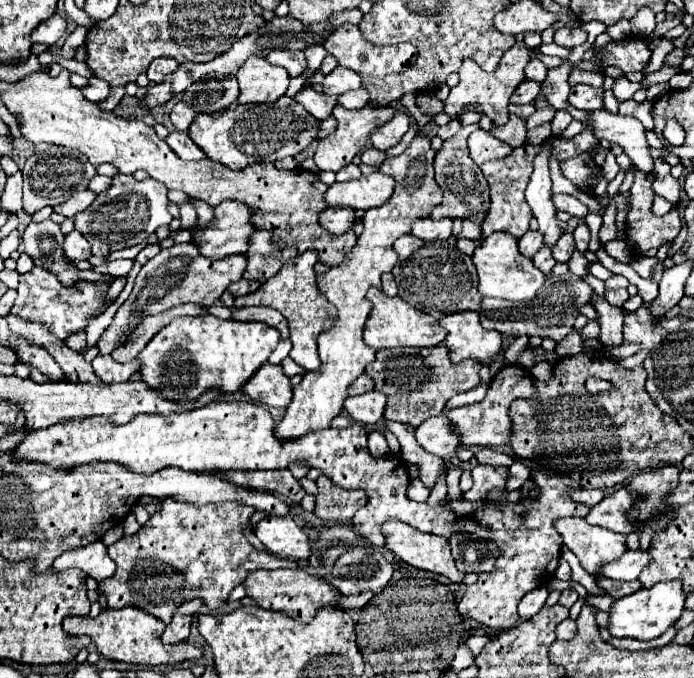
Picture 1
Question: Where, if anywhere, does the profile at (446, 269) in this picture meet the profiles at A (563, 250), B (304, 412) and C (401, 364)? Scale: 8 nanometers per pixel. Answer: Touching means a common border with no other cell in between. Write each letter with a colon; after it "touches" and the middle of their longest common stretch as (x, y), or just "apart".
A: apart
B: touches (396, 250)
C: apart

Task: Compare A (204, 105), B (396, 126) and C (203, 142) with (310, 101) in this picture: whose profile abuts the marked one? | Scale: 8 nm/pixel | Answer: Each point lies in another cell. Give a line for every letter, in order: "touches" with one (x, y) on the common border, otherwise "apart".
A: apart
B: apart
C: touches (307, 109)

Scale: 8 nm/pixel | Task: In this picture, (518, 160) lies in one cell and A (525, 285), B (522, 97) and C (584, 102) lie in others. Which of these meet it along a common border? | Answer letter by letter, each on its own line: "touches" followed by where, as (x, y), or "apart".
A: touches (501, 231)
B: apart
C: apart

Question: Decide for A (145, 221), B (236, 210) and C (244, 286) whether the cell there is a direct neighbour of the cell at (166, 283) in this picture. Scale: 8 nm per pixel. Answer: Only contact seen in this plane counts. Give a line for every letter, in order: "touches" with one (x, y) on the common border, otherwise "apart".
A: apart
B: touches (214, 257)
C: touches (232, 282)

